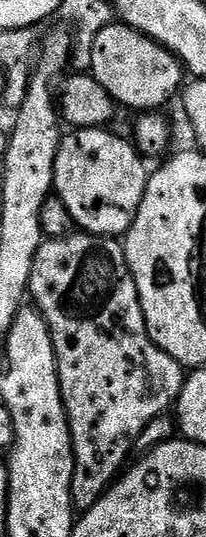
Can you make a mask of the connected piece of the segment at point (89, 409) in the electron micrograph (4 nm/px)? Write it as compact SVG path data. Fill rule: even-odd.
M72 232L65 238L46 239L43 247L39 249L33 260L33 276L31 277L29 298L35 309L42 314L43 319L47 322L53 340L53 348L55 349L55 359L59 365L59 383L63 393L63 407L67 410L67 419L71 425L71 447L75 453L75 471L71 481L71 504L76 511L86 512L95 507L97 500L103 497L112 483L116 481L117 475L124 469L123 461L126 460L127 453L132 453L133 440L137 436L141 436L145 424L149 424L149 420L166 415L170 411L167 409L170 406L172 409L176 405L179 393L183 391L185 370L177 360L173 360L173 356L169 356L149 336L145 316L141 308L141 300L137 292L137 284L127 263L127 251L124 243L114 237L99 237L96 234Z

